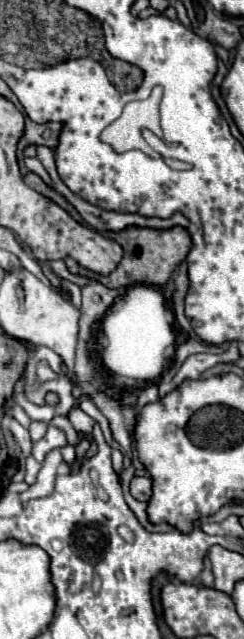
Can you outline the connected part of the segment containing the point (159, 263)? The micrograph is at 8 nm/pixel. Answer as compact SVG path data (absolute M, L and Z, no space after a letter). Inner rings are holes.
M125 228L121 232L117 232L115 238L121 248L123 248L123 260L119 262L119 266L109 274L109 276L99 276L83 270L73 258L65 258L65 264L69 268L71 274L81 274L87 278L95 278L97 282L101 282L107 288L127 288L131 284L147 284L147 286L159 286L165 288L167 280L171 278L173 270L187 258L193 242L191 236L185 228L171 228L171 230L151 230L151 228Z

